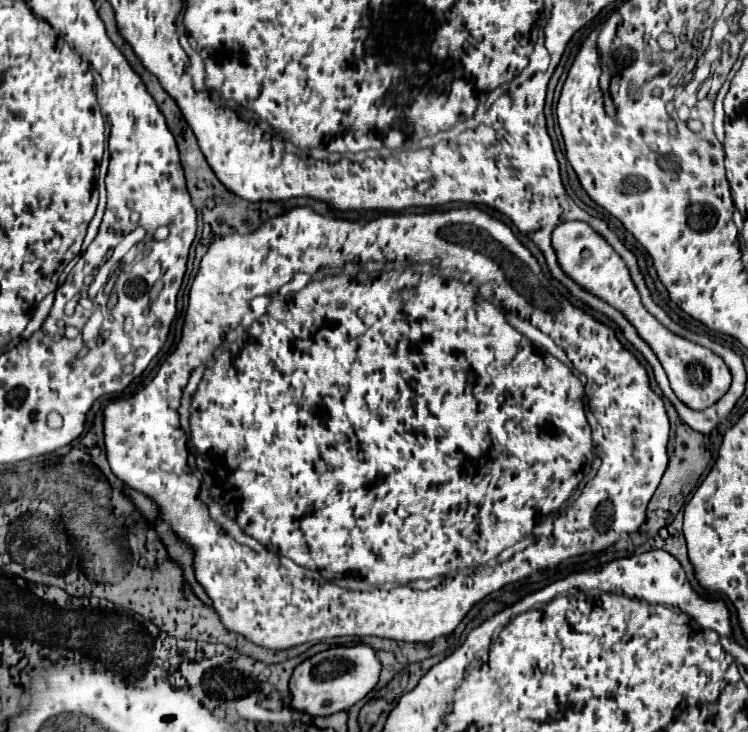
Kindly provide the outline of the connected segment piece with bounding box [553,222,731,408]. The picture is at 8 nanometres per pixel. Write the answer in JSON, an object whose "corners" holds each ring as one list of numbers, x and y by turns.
{"corners":[[563,222,553,230,553,250,557,254,557,262,561,270,583,290,591,292,593,296,601,298,603,302,611,304,615,310,619,310,637,330,637,334,649,344,649,348,655,352,659,362,663,364,671,388,677,394,679,400,683,400,691,408,707,408,719,400,731,386,731,372,727,364,711,350,689,342,671,330,667,330,657,318,653,318,645,306,641,304,639,292,627,272,627,266,623,264,621,256,585,222]]}

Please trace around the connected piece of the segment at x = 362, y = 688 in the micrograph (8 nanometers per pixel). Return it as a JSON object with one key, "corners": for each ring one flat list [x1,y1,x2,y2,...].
{"corners":[[339,646,319,652,301,662,289,680,293,694,291,708,309,716,331,716,335,712,349,710,353,704,363,700,367,692,377,684,381,664,369,646]]}

